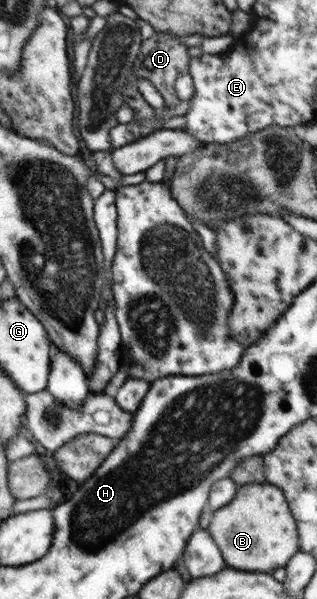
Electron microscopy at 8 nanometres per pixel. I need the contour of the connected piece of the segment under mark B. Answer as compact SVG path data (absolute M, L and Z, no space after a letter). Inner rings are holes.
M267 481L240 486L235 499L232 499L225 507L213 511L211 523L206 531L211 534L222 551L225 563L241 571L271 574L279 567L285 568L286 563L300 549L300 534L291 513L288 499L284 496L284 491L280 487Z

